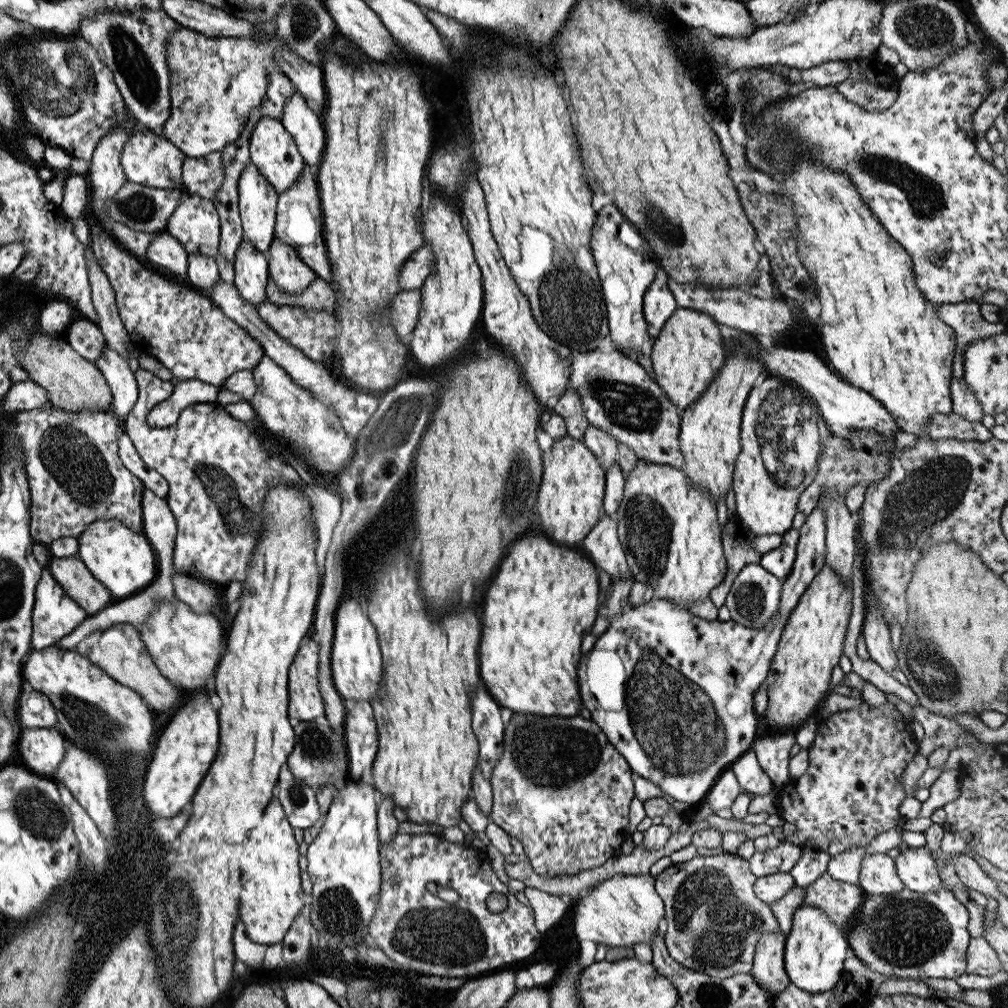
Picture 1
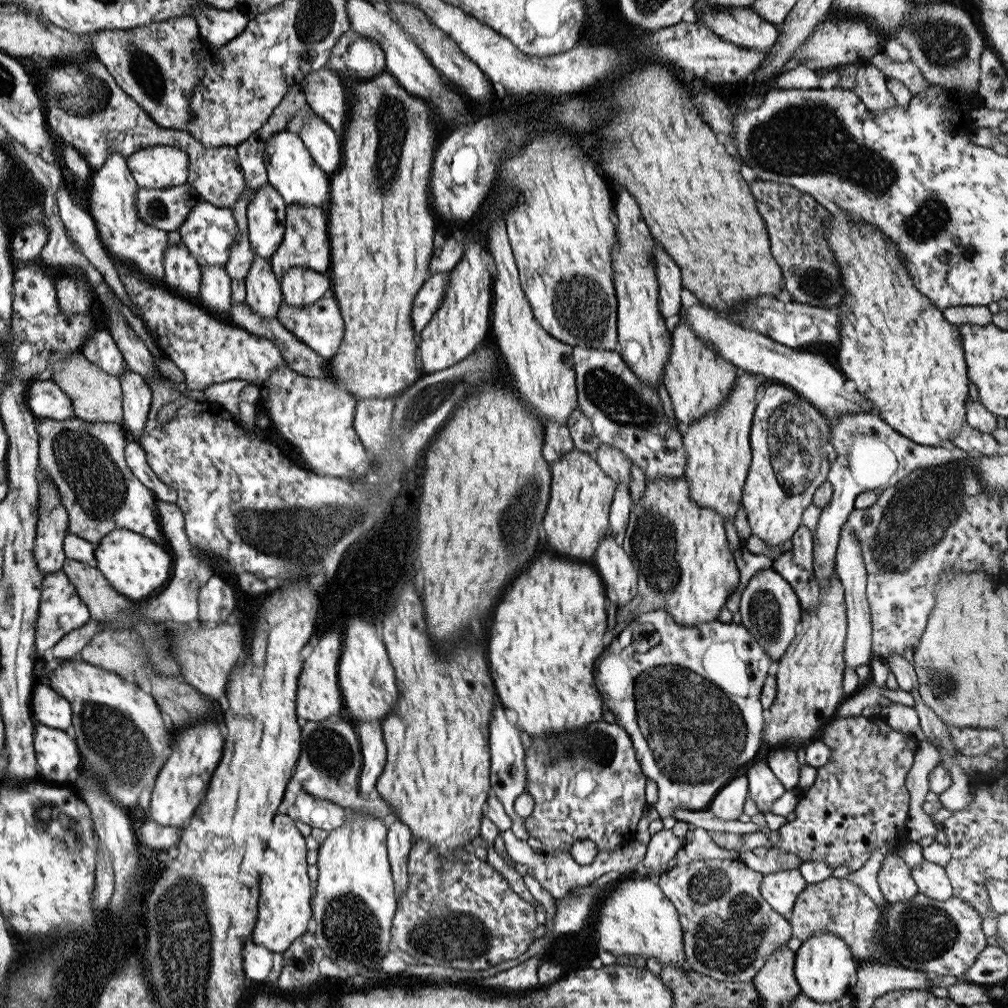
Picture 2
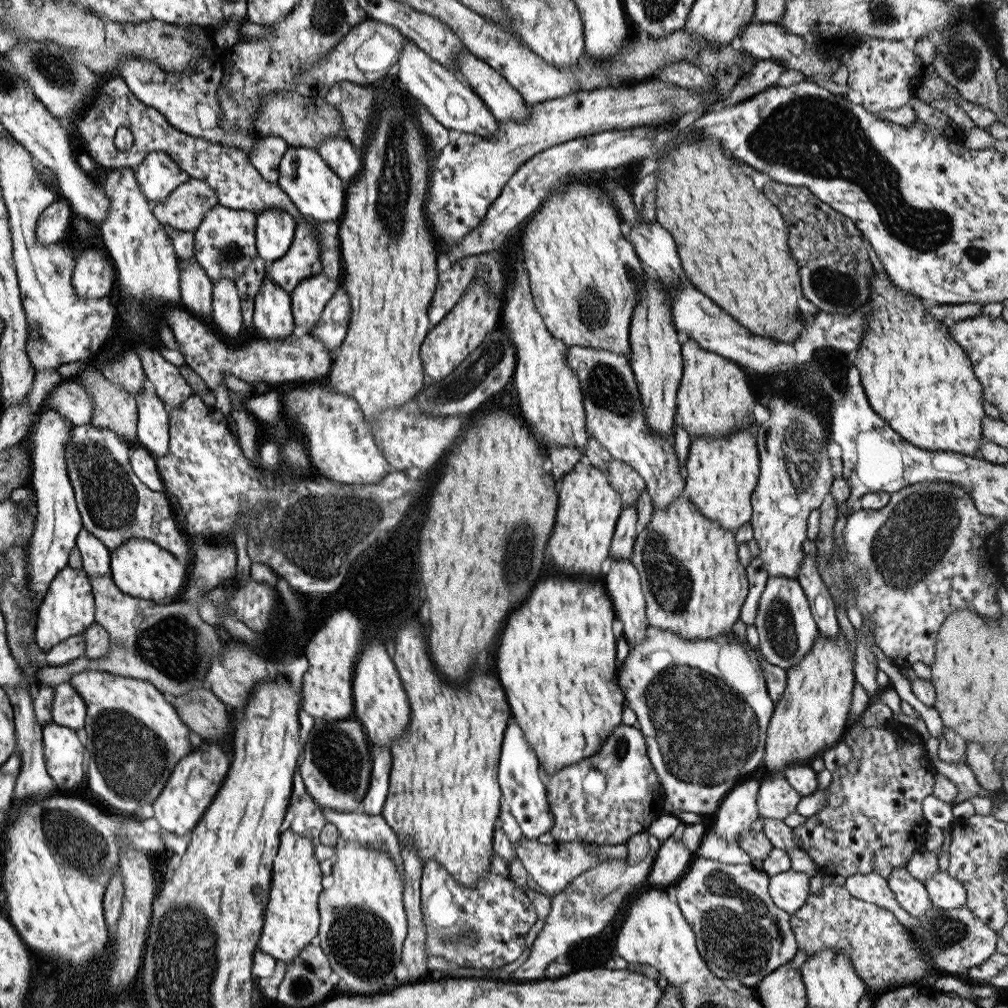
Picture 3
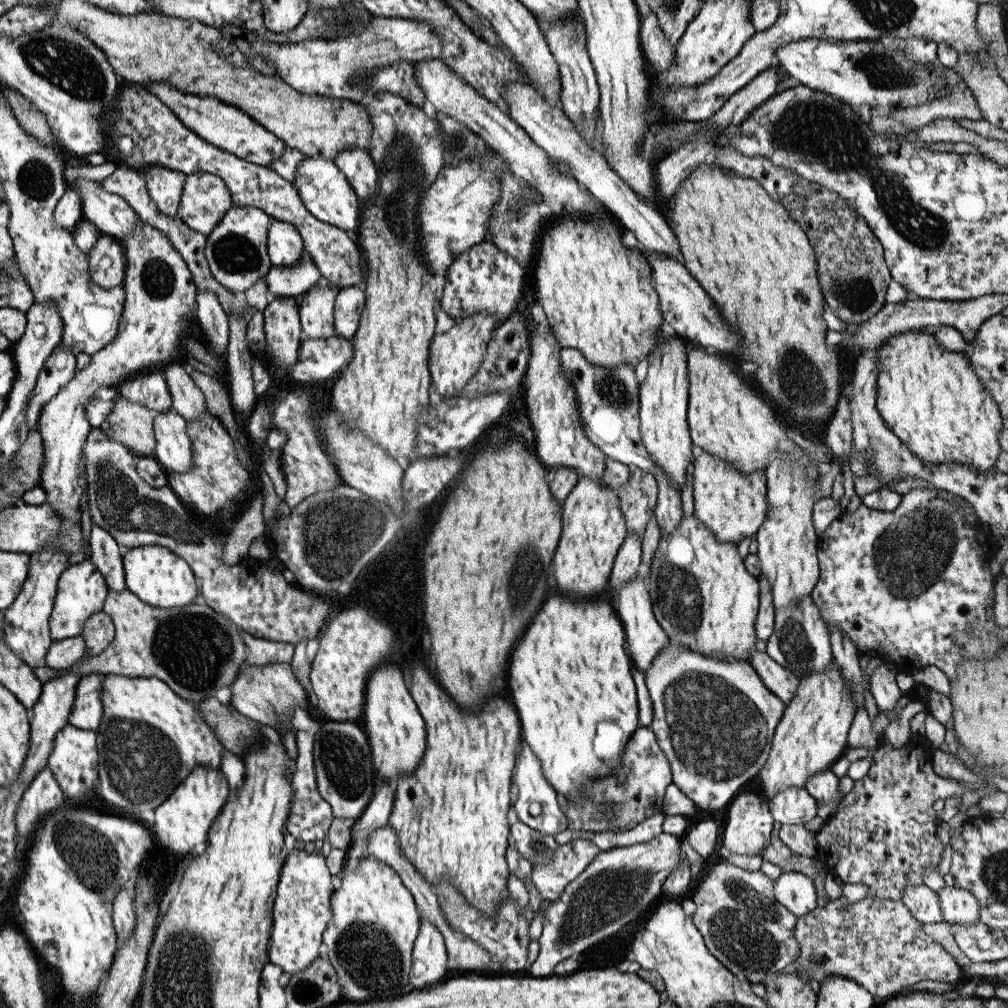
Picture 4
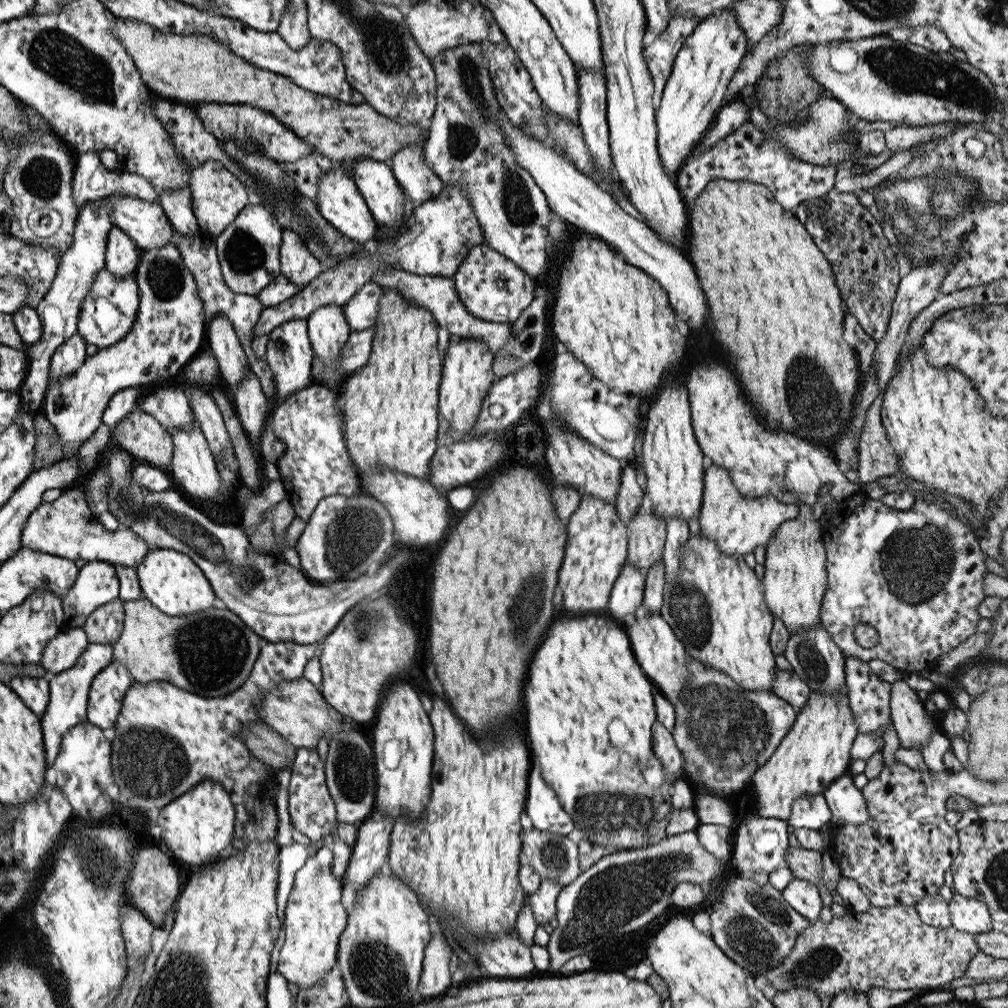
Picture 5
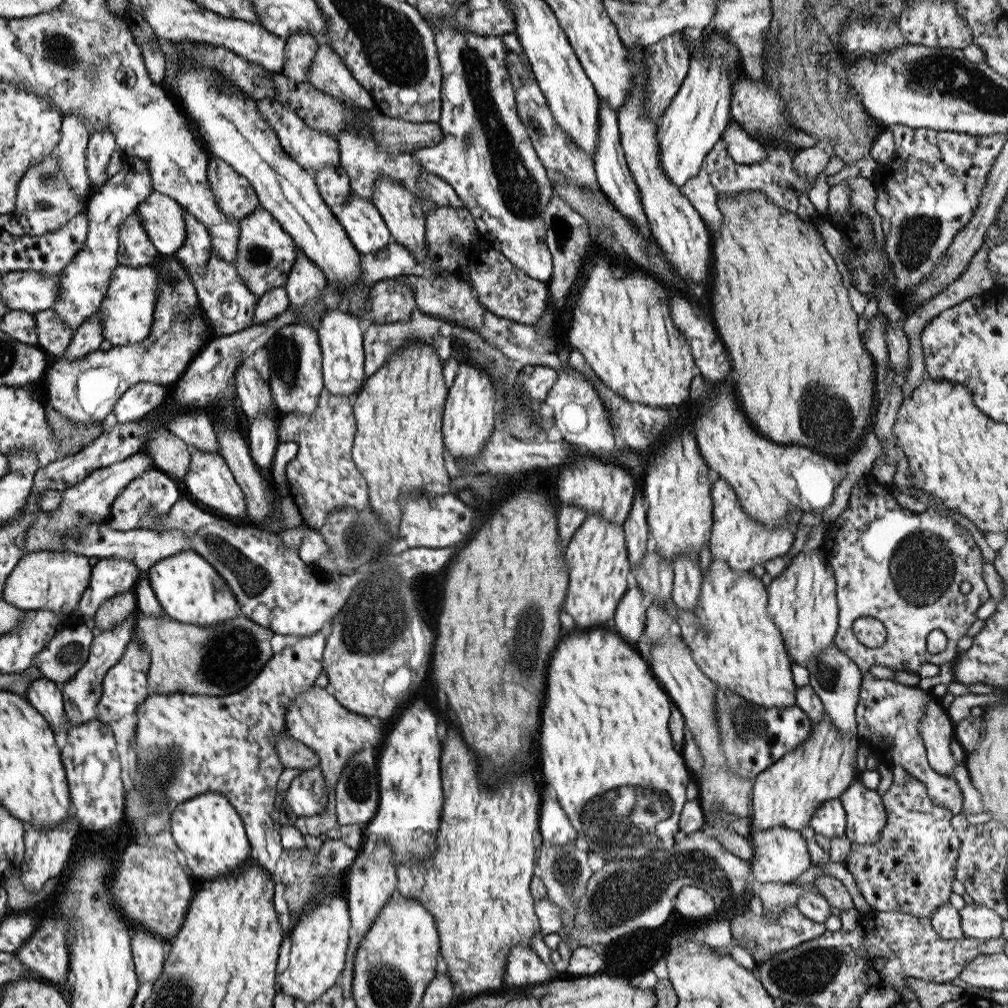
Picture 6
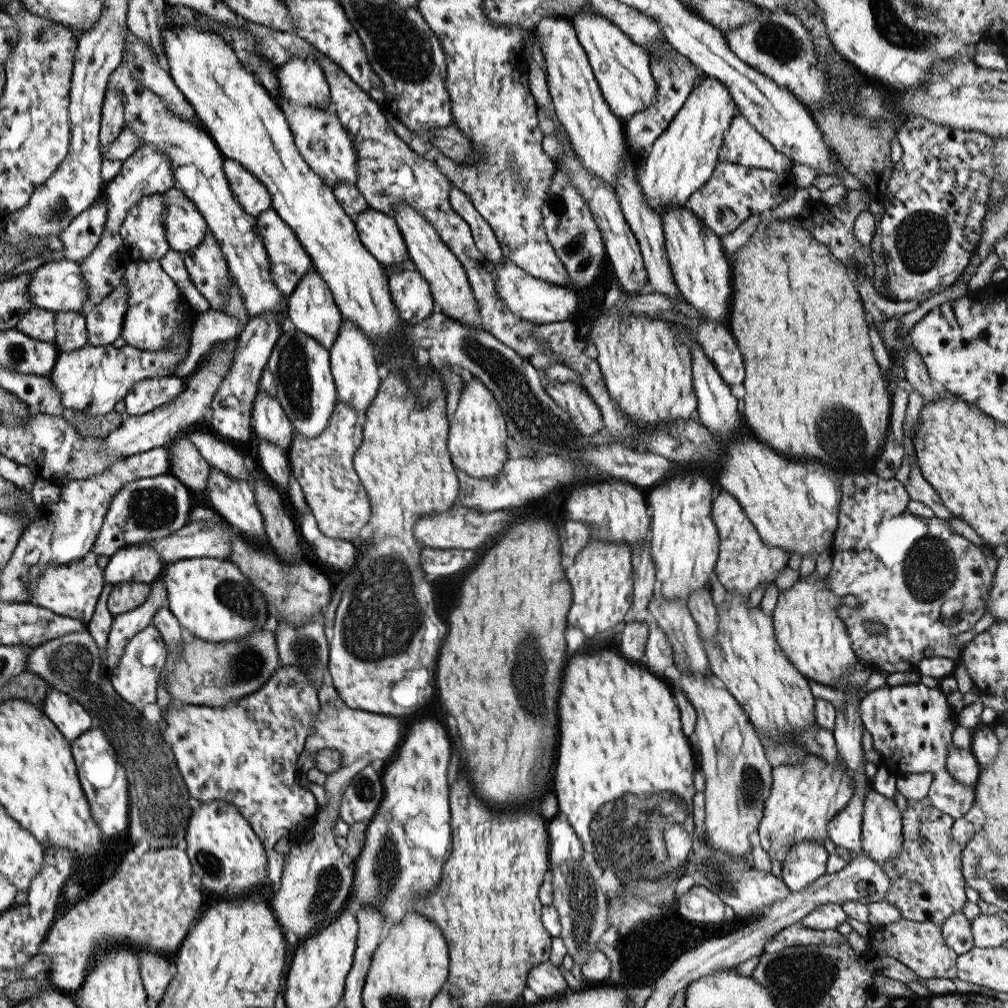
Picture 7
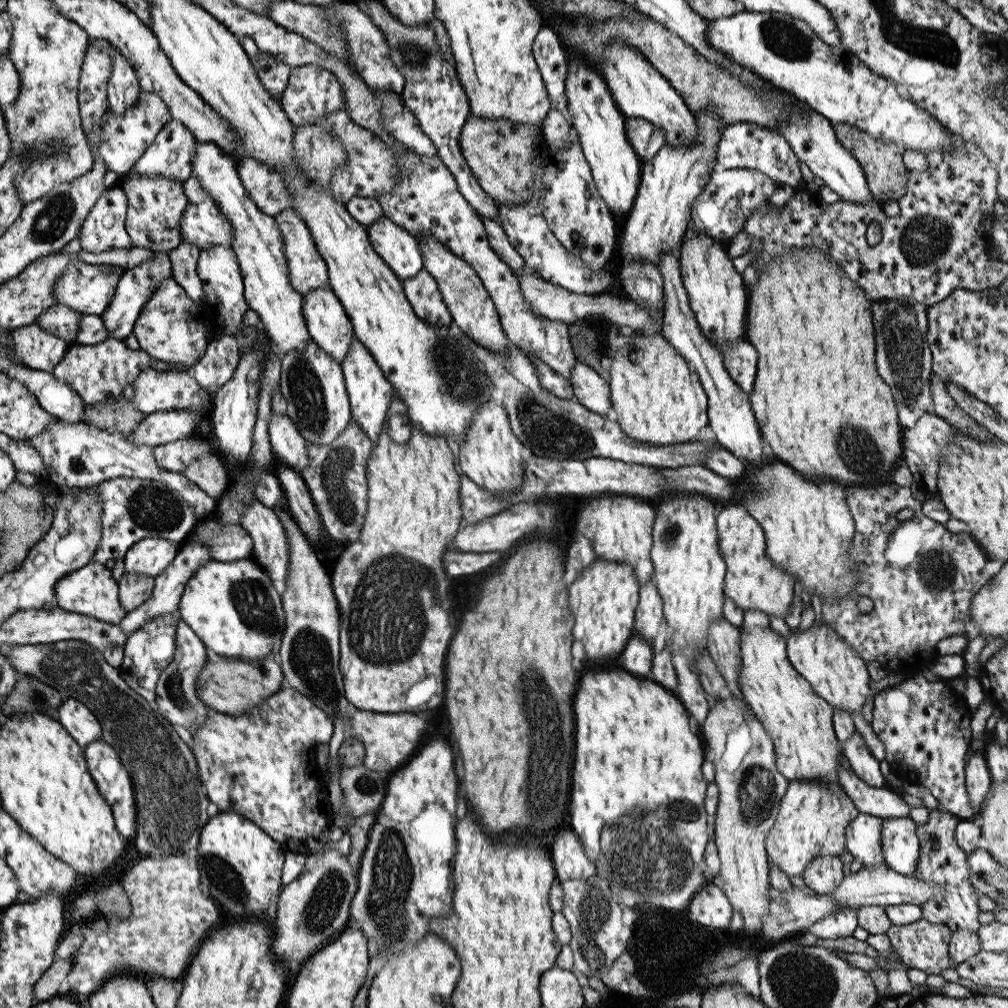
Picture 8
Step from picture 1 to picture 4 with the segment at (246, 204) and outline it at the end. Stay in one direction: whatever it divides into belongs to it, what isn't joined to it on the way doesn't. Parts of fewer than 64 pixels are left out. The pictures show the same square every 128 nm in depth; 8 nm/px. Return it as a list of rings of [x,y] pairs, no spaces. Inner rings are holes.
[[[273,219],[268,236],[270,261],[278,267],[296,267],[305,252],[301,234],[293,224]]]

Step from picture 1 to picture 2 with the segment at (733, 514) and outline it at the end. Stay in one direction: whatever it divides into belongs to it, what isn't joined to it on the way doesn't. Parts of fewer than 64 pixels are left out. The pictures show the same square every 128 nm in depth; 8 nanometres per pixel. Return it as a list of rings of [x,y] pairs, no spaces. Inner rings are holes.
[[[742,505],[735,517],[734,524],[737,530],[737,536],[740,538],[740,546],[732,551],[732,554],[734,554],[736,565],[738,565],[738,573],[740,573],[742,583],[741,586],[738,586],[739,590],[726,600],[726,608],[733,613],[740,610],[740,592],[748,586],[750,578],[760,570],[770,569],[773,562],[773,559],[768,556],[745,553],[746,539],[752,535],[752,531],[750,531],[747,515]]]

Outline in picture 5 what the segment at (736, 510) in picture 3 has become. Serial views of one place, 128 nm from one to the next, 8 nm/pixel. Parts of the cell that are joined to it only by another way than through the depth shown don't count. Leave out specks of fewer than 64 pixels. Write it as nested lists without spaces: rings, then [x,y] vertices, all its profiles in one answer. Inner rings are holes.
[[[716,465],[704,470],[704,494],[700,509],[698,520],[701,532],[714,540],[720,552],[724,552],[726,556],[740,556],[742,559],[746,554],[754,554],[756,548],[768,546],[780,524],[799,514],[796,505],[782,504],[776,500],[774,494],[766,494],[760,498],[742,496],[730,478],[730,471]]]

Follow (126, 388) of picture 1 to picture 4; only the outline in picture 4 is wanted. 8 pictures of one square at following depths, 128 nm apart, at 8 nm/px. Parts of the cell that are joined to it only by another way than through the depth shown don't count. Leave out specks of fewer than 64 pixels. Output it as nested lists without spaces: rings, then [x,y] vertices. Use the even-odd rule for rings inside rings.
[[[175,412],[153,413],[156,454],[154,458],[169,472],[186,474],[194,466],[192,439],[188,435],[186,419]]]

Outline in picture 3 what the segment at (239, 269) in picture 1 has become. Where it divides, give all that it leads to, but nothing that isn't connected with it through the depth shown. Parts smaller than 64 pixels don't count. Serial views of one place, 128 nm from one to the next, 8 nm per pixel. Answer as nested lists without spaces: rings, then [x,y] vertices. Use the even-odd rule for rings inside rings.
[[[268,275],[262,280],[262,288],[254,302],[253,324],[257,335],[282,340],[299,332],[292,315],[290,294],[274,284]]]

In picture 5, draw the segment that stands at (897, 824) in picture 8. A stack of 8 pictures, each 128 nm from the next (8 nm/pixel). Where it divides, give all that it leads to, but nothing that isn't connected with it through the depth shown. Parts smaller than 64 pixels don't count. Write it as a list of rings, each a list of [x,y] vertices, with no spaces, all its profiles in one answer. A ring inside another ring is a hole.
[[[850,774],[838,778],[828,789],[825,789],[822,796],[826,798],[826,803],[832,810],[834,824],[862,826],[870,820],[866,799],[861,790],[854,785]]]

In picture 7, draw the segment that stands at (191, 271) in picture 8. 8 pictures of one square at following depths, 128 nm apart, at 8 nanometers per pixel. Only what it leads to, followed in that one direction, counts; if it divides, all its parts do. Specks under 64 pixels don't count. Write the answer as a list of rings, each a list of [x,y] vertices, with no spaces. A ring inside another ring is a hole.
[[[170,250],[159,262],[167,276],[174,280],[182,299],[188,304],[190,309],[198,314],[211,310],[208,300],[200,294],[186,269],[184,252]]]

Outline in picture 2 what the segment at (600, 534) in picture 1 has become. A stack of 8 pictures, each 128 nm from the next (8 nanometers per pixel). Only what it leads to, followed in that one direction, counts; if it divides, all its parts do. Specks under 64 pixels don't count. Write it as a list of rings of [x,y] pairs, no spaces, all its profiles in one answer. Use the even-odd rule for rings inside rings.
[[[607,533],[594,554],[594,568],[606,588],[616,592],[617,606],[630,604],[638,593],[638,574],[619,539]]]

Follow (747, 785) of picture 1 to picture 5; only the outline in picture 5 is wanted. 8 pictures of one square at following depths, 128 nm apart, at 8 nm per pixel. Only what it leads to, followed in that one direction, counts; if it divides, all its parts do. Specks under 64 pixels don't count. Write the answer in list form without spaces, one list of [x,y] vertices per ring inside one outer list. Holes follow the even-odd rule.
[[[822,795],[804,796],[796,798],[792,804],[792,812],[788,824],[794,828],[808,828],[819,831],[832,820],[832,810]]]

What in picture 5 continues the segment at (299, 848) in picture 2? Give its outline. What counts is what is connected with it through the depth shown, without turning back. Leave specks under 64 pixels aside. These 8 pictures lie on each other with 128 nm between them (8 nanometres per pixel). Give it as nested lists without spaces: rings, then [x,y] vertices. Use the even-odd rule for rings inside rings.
[[[321,846],[296,872],[294,888],[286,902],[282,939],[275,952],[277,971],[290,984],[308,989],[318,984],[338,962],[340,934],[346,928],[347,910],[342,904],[342,879],[331,873],[333,851]]]

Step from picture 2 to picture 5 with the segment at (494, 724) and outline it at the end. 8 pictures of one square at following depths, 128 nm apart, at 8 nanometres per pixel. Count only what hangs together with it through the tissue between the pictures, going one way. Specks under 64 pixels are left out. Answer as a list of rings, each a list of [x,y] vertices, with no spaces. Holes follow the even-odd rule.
[[[533,757],[530,768],[528,800],[524,812],[536,830],[568,836],[574,830],[572,816],[562,808],[554,790],[543,780],[540,764]]]

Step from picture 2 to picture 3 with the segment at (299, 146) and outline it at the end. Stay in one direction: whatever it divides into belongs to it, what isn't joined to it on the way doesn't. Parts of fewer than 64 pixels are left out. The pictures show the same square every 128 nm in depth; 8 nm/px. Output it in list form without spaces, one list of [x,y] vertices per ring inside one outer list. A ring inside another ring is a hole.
[[[288,146],[280,160],[280,176],[276,183],[282,187],[308,220],[320,222],[340,222],[344,216],[344,181],[328,167],[326,161],[312,148]]]

